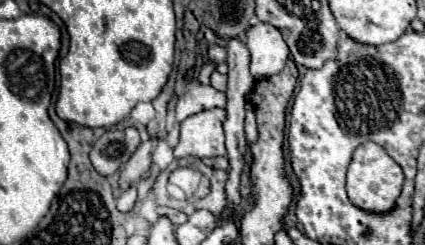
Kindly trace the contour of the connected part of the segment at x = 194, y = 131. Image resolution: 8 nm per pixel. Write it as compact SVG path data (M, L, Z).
M208 109L208 111L200 111L192 117L188 117L182 125L180 125L180 141L174 149L174 155L178 159L182 157L218 157L218 155L226 155L226 147L224 147L224 109Z

